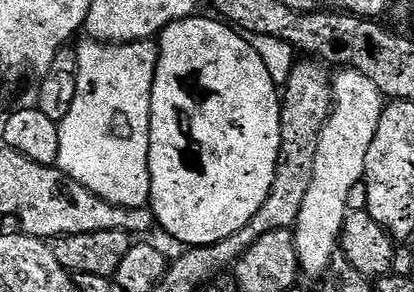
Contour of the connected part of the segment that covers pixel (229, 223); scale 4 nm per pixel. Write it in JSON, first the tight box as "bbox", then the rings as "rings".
{"bbox":[149,16,283,248],"rings":[[[192,16],[183,18],[180,22],[171,22],[163,30],[163,33],[158,35],[157,49],[159,59],[157,60],[157,68],[155,69],[155,80],[153,90],[153,104],[151,105],[151,143],[149,144],[149,176],[151,177],[151,200],[149,209],[153,215],[157,226],[160,226],[165,233],[171,238],[176,238],[183,245],[183,248],[208,247],[215,246],[218,242],[224,242],[229,236],[233,236],[237,232],[241,232],[241,228],[245,228],[253,220],[253,216],[257,216],[257,212],[265,204],[265,200],[269,196],[269,192],[273,188],[273,180],[275,173],[279,167],[279,155],[283,152],[283,141],[281,140],[281,116],[283,115],[283,107],[281,105],[281,90],[280,87],[275,87],[275,78],[271,75],[271,70],[267,67],[268,59],[260,54],[254,45],[251,46],[246,42],[248,39],[236,27],[220,20],[218,17],[210,16],[211,18],[199,18],[200,16]]]}

